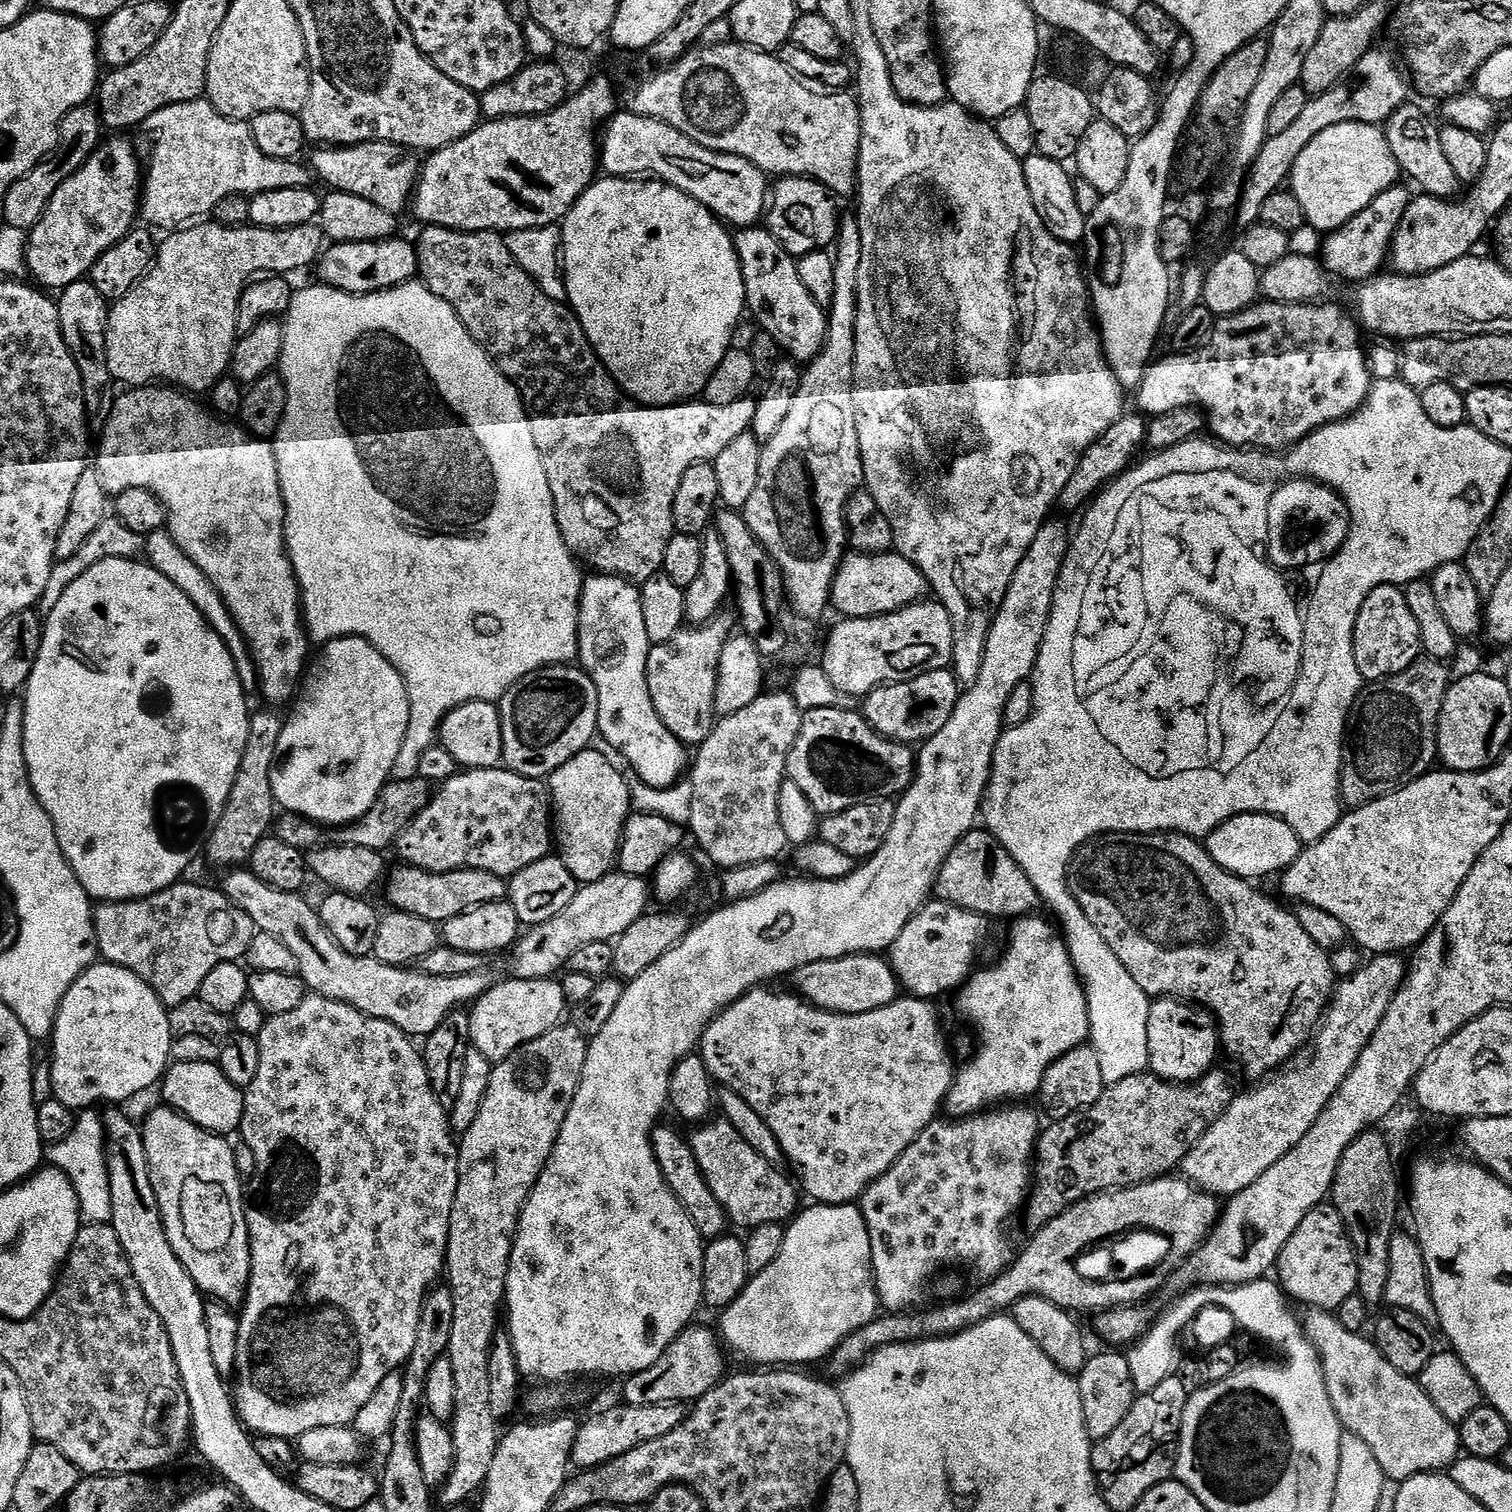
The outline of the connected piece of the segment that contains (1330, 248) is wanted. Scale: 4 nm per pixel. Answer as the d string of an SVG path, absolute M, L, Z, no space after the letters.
M1393 186L1378 194L1366 210L1362 210L1350 222L1346 222L1337 232L1327 233L1322 247L1322 263L1333 277L1341 276L1351 282L1371 280L1381 271L1380 268L1389 259L1392 250L1392 239L1398 230L1398 222L1402 222L1402 214L1414 199L1413 193L1408 193L1401 186Z

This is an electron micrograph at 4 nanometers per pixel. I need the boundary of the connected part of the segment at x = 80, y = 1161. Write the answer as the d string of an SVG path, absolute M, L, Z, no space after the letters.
M83 1109L74 1122L74 1130L62 1142L47 1145L46 1160L51 1167L64 1172L74 1186L80 1203L80 1219L89 1224L106 1224L112 1218L110 1178L104 1153L104 1122L95 1109Z

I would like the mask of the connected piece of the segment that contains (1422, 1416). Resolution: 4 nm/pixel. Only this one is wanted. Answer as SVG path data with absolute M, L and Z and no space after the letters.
M1332 1322L1329 1328L1320 1332L1320 1362L1324 1365L1326 1390L1330 1394L1336 1417L1347 1431L1358 1434L1358 1438L1362 1438L1362 1442L1366 1442L1366 1446L1374 1450L1374 1458L1378 1458L1378 1466L1382 1466L1389 1481L1403 1482L1427 1472L1443 1473L1452 1463L1455 1465L1461 1459L1459 1427L1438 1414L1438 1406L1434 1406L1434 1402L1426 1398L1419 1383L1413 1377L1394 1370L1394 1366L1386 1362L1375 1343L1366 1337L1367 1335L1346 1330L1339 1322Z

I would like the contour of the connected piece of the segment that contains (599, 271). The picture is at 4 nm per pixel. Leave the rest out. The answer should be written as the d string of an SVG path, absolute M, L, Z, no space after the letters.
M600 178L592 183L578 198L562 221L562 271L566 286L567 305L576 313L578 322L592 343L592 349L604 367L611 372L616 383L631 399L645 406L679 404L699 397L706 382L718 370L722 358L733 347L732 335L740 324L740 315L745 315L748 299L742 278L742 266L736 254L733 237L727 234L725 225L706 206L687 196L682 190L655 178Z

